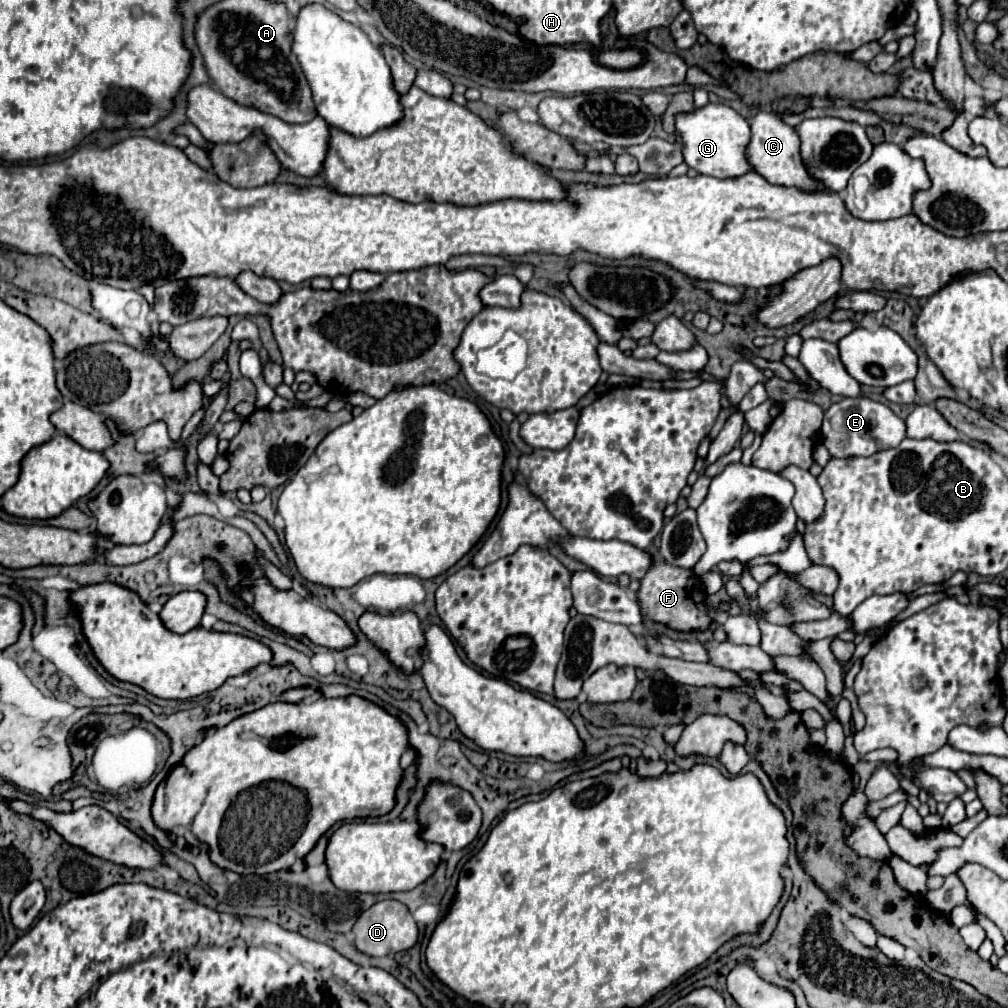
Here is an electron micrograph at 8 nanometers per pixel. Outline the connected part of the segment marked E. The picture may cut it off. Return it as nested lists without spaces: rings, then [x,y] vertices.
[[[843,398],[831,404],[825,410],[821,442],[831,456],[849,458],[849,456],[871,456],[885,448],[895,448],[905,438],[905,422],[885,404],[871,398]]]

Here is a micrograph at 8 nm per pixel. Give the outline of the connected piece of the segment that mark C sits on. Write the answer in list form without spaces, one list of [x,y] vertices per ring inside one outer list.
[[[769,110],[755,112],[747,122],[751,126],[751,140],[747,144],[747,162],[757,174],[761,174],[767,182],[779,186],[795,186],[799,190],[821,188],[821,184],[815,178],[811,178],[809,172],[803,168],[799,156],[799,136],[795,128],[787,126],[779,114]]]

